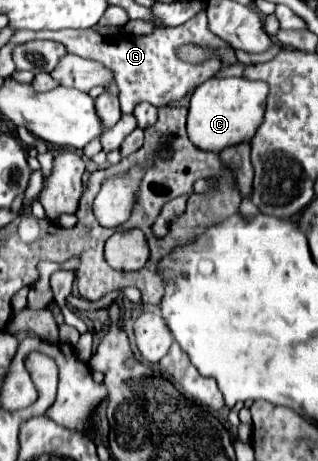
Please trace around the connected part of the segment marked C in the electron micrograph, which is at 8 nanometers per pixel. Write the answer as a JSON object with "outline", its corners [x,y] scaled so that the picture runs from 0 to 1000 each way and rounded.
{"outline":[[[660,169],[597,208],[591,299],[642,330],[698,330],[723,317],[786,308],[830,260],[843,187],[774,169]]]}

